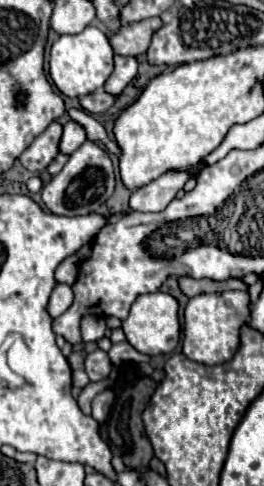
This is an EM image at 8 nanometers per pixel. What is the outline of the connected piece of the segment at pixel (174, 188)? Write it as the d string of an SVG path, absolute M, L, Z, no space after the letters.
M199 162L191 170L165 172L165 176L159 176L157 180L149 182L147 186L141 186L131 194L131 210L161 212L175 198L175 194L185 186L185 182L189 178L197 178L203 168L205 162Z

